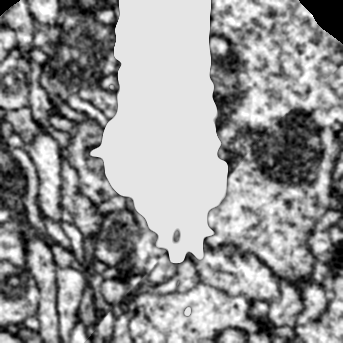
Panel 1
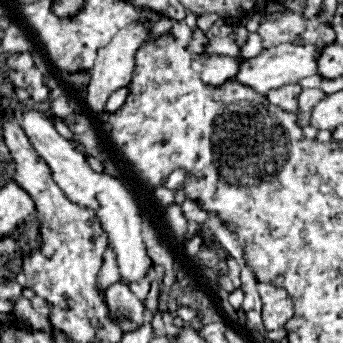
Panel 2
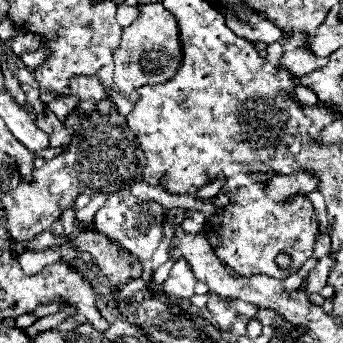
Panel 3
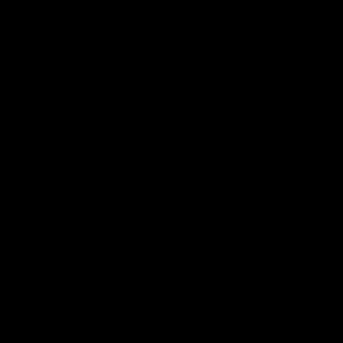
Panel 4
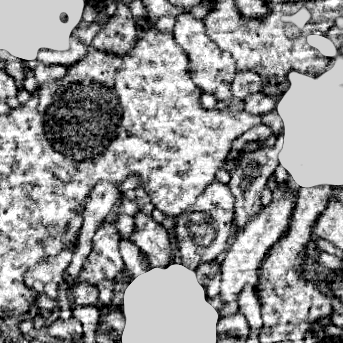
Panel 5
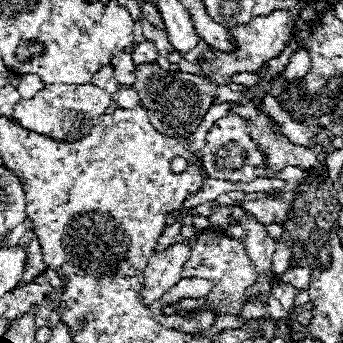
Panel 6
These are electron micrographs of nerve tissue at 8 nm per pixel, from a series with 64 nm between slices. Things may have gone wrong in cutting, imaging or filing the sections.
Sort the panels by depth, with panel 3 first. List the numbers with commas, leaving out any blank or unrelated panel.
3, 6, 1, 5, 2

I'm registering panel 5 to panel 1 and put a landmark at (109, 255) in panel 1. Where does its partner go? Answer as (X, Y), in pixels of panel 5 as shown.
(256, 146)

